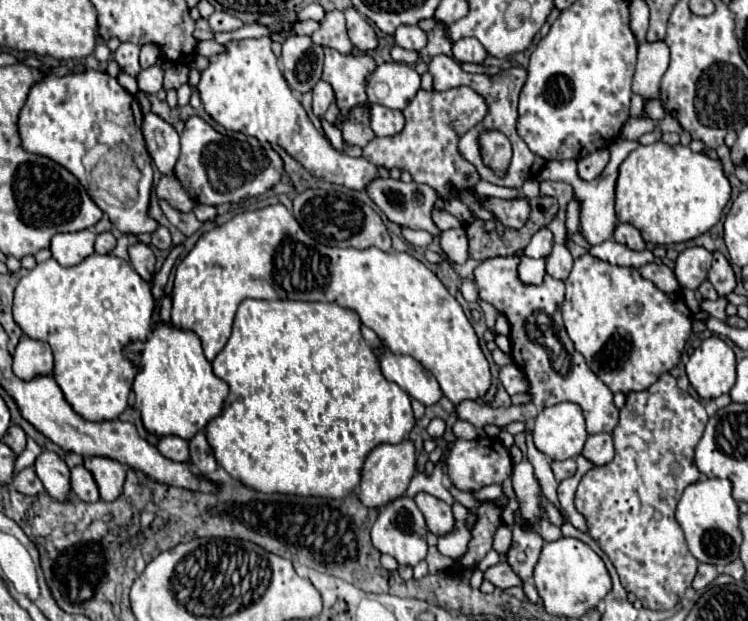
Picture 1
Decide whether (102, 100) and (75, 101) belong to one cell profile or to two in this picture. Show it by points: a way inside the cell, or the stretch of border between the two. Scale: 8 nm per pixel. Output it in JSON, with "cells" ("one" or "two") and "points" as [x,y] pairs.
{"cells":"one","points":[[86,87]]}

